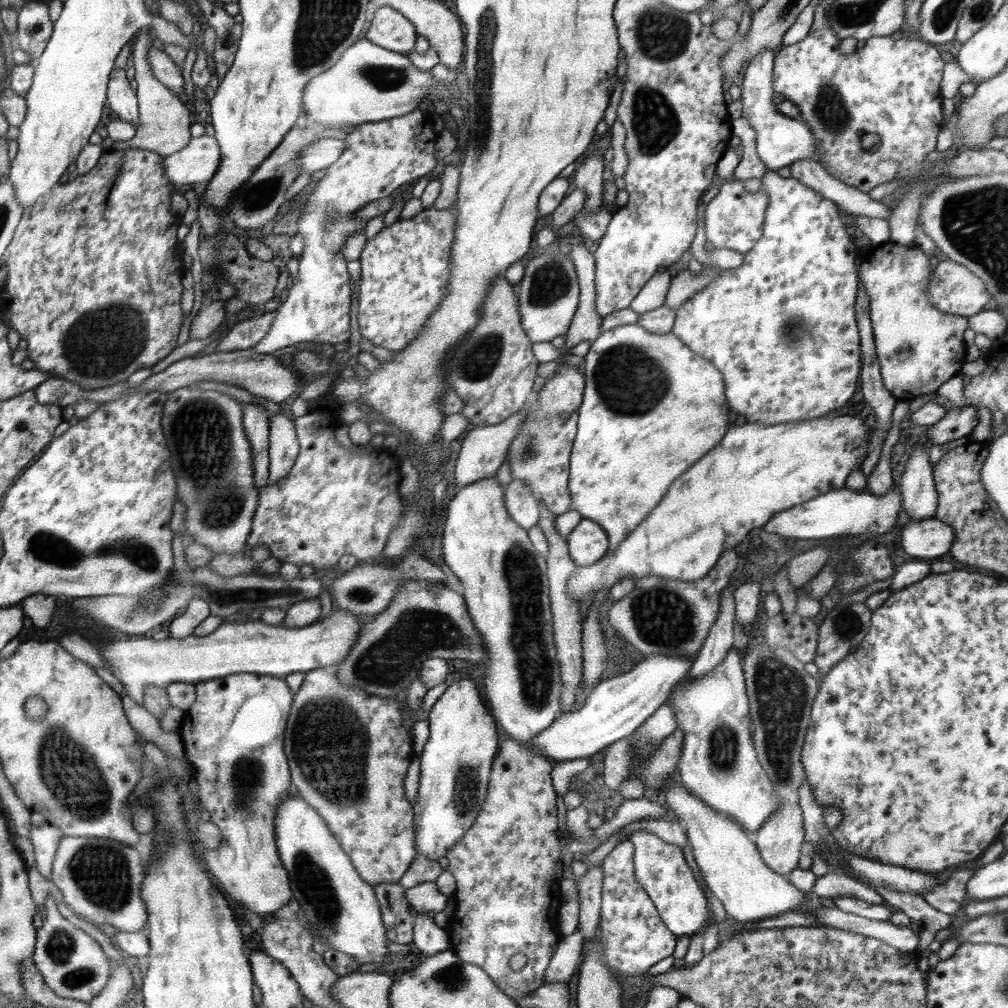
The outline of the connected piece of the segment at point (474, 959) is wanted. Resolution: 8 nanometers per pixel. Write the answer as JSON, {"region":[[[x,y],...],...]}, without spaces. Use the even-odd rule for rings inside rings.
{"region":[[[506,739],[499,747],[496,758],[492,761],[492,770],[490,771],[490,782],[487,788],[487,797],[482,810],[478,813],[474,824],[464,832],[462,839],[447,853],[447,858],[450,861],[448,864],[448,871],[454,876],[456,881],[456,889],[452,894],[454,902],[454,911],[451,918],[448,919],[445,926],[446,932],[450,938],[450,948],[456,953],[458,958],[461,958],[468,964],[475,964],[482,968],[482,971],[493,981],[493,984],[502,989],[511,999],[518,1000],[528,996],[530,992],[534,992],[536,988],[543,986],[545,983],[545,975],[550,962],[553,957],[554,944],[562,938],[557,926],[556,912],[560,908],[561,892],[557,878],[557,863],[561,860],[561,843],[558,831],[557,808],[556,808],[556,793],[553,787],[551,778],[552,766],[550,766],[550,759],[542,754],[536,748],[532,748],[529,743],[522,743],[514,739]],[[514,954],[524,954],[526,956],[526,965],[522,970],[512,970],[508,965],[511,956]]]}

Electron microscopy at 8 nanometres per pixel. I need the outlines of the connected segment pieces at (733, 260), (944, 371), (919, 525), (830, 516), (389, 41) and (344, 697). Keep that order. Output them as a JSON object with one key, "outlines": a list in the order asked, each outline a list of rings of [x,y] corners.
{"outlines":[[[[699,204],[698,206],[698,230],[696,230],[696,236],[690,244],[690,254],[702,266],[712,266],[712,268],[718,268],[720,271],[726,269],[735,269],[742,265],[744,261],[744,255],[735,250],[729,248],[715,248],[712,250],[706,249],[706,232],[704,232],[704,209],[706,204]]],[[[890,240],[873,248],[857,267],[859,282],[862,282],[870,300],[870,320],[883,386],[899,401],[910,402],[916,397],[936,393],[942,384],[959,373],[965,362],[963,336],[968,328],[968,317],[940,312],[934,308],[934,304],[930,304],[926,285],[932,269],[930,255],[925,254],[920,247],[902,246]]],[[[935,516],[910,520],[902,531],[902,548],[910,556],[938,558],[950,552],[954,544],[954,528]]],[[[844,486],[816,496],[813,500],[797,507],[776,513],[763,526],[768,533],[776,533],[784,538],[832,538],[844,534],[886,534],[896,526],[898,514],[903,509],[903,497],[895,488],[888,490],[884,496],[874,496],[867,489],[853,492]]],[[[378,6],[363,38],[404,56],[415,49],[417,32],[400,12],[391,6]]],[[[314,669],[305,672],[298,692],[293,695],[284,731],[284,752],[292,785],[302,800],[306,800],[306,804],[310,804],[318,816],[322,816],[356,873],[372,887],[397,884],[416,857],[414,810],[405,796],[403,785],[415,752],[412,748],[413,737],[404,726],[400,708],[405,708],[401,698],[372,696],[358,688],[342,686],[334,670]]]]}

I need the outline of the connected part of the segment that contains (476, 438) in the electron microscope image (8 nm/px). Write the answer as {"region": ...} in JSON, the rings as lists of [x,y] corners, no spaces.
{"region":[[[520,410],[514,414],[511,414],[509,418],[506,418],[502,423],[498,425],[490,425],[484,427],[476,427],[474,430],[470,430],[466,438],[460,442],[460,452],[456,460],[456,470],[454,472],[454,482],[459,487],[468,486],[472,482],[482,480],[482,478],[496,477],[498,468],[503,464],[508,456],[508,447],[510,442],[514,439],[514,436],[518,433],[526,412]]]}

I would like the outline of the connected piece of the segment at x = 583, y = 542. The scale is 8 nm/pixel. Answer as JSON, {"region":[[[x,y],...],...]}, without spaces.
{"region":[[[584,517],[567,536],[566,542],[572,562],[581,567],[596,563],[609,551],[606,531],[599,524]]]}

